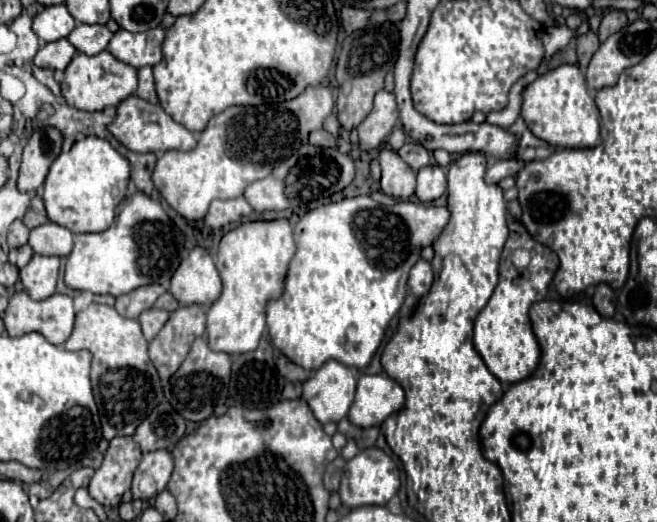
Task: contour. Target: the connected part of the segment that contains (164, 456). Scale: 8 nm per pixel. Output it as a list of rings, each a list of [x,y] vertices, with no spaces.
[[[166,449],[146,453],[134,473],[132,481],[132,497],[134,499],[150,499],[166,489],[170,473],[172,473],[172,455]]]

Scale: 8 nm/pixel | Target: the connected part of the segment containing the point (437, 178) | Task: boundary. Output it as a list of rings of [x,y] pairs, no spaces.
[[[426,165],[418,171],[418,183],[416,183],[416,197],[422,203],[436,201],[446,191],[446,173],[440,165]]]

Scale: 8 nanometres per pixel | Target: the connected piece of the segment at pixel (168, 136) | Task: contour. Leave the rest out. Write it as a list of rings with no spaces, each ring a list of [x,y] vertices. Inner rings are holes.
[[[130,95],[128,99],[120,101],[118,109],[116,109],[116,119],[108,125],[108,131],[130,151],[138,151],[138,153],[156,153],[156,151],[190,151],[196,145],[196,137],[194,133],[190,133],[186,127],[178,125],[176,121],[172,121],[170,115],[164,113],[164,109],[160,105],[152,105],[144,99],[140,99],[138,95]]]

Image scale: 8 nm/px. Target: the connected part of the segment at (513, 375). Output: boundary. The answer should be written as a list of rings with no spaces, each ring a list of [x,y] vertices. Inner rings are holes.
[[[510,219],[510,237],[504,245],[504,253],[500,259],[500,281],[488,301],[488,305],[480,311],[478,319],[474,321],[474,349],[484,359],[488,371],[502,383],[516,383],[530,377],[538,365],[540,347],[534,337],[528,309],[532,303],[544,299],[548,285],[558,269],[558,257],[552,249],[544,247],[542,243],[534,241],[522,223]],[[514,249],[528,249],[532,253],[532,261],[526,269],[516,269],[510,261]]]

